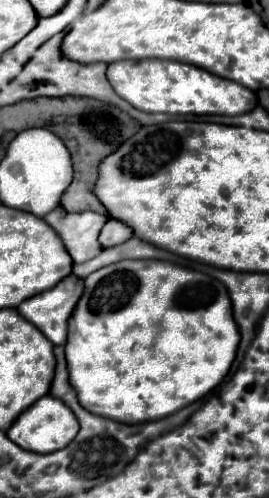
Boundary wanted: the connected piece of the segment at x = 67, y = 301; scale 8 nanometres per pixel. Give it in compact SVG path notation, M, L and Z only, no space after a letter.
M66 276L54 288L24 300L18 306L18 314L32 322L52 344L64 344L68 334L68 318L82 290L82 278Z

